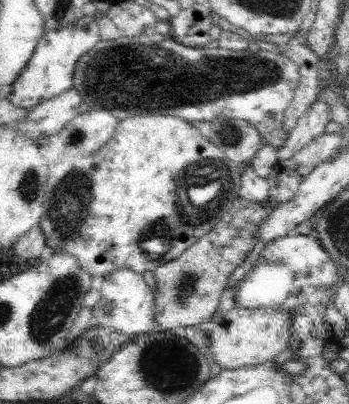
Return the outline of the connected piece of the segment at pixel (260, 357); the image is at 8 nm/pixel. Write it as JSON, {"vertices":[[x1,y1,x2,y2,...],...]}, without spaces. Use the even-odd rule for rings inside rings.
{"vertices":[[276,307,258,308,250,310,248,308,234,308,225,311,223,314,214,317,210,330,211,349,214,360,218,366,224,369,236,369,245,365,260,365,266,361,274,360,275,357,289,347,290,327,292,323,292,314,288,310,280,310]]}

